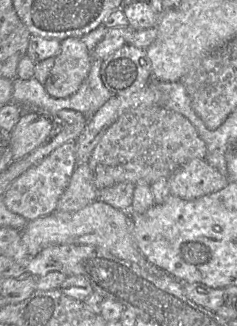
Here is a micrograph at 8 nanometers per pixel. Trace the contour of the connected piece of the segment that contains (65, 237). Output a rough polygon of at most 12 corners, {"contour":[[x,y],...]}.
{"contour":[[97,199],[29,221],[32,256],[53,245],[106,249],[151,274],[130,214]]}

